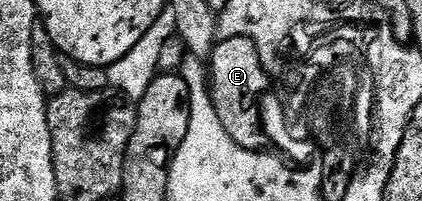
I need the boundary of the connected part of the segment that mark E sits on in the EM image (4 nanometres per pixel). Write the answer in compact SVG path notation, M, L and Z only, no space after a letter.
M237 37L218 39L213 45L207 60L207 83L209 101L213 104L213 112L219 118L223 130L243 150L262 151L267 139L261 125L260 97L270 91L270 73L265 72L260 61L259 52L251 38Z

